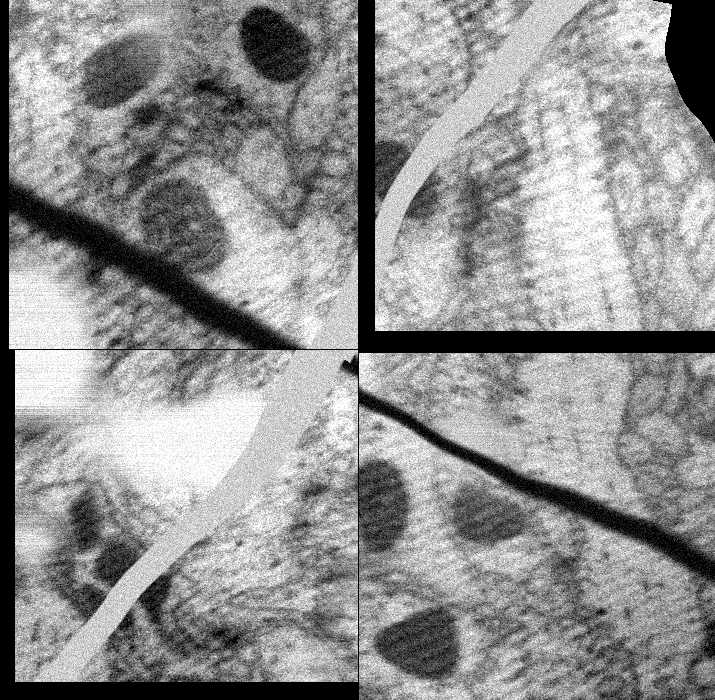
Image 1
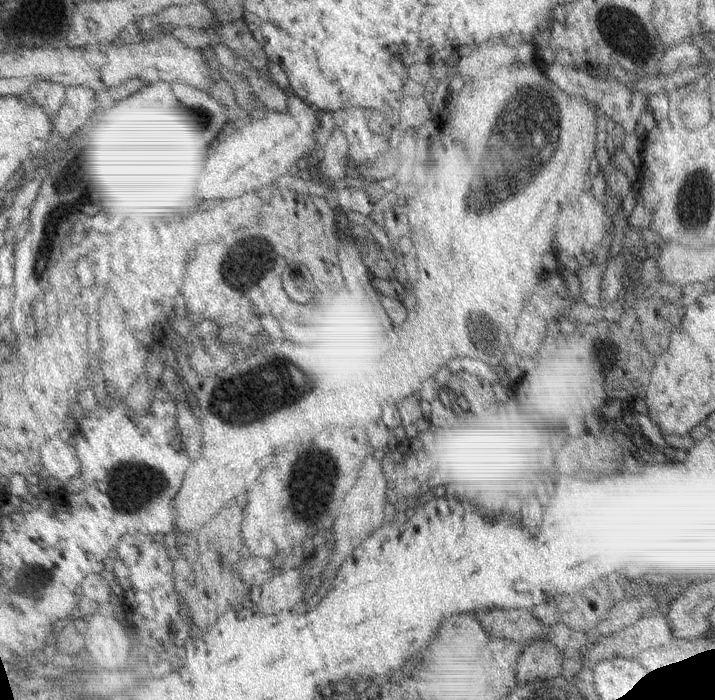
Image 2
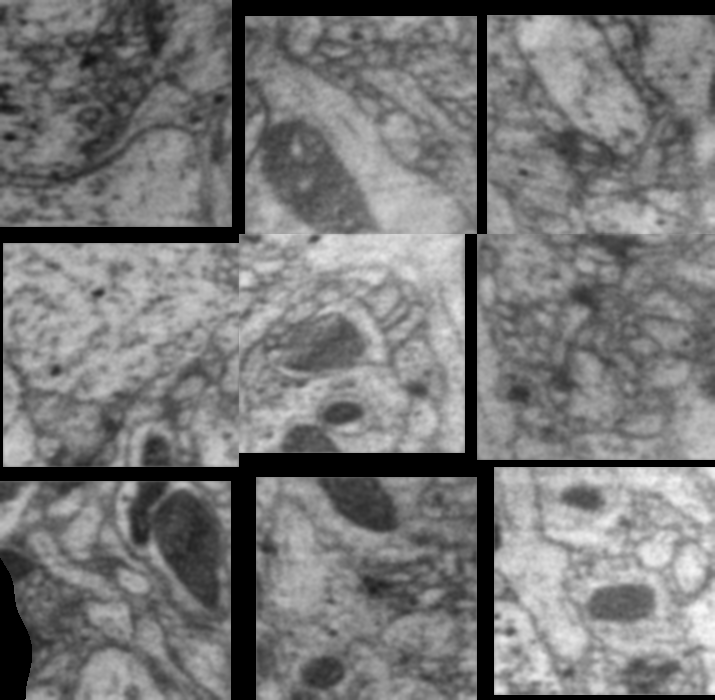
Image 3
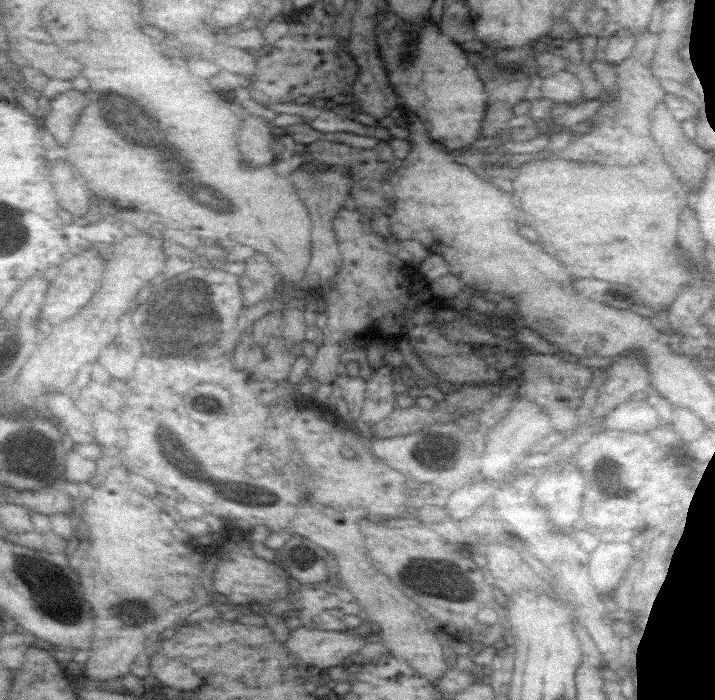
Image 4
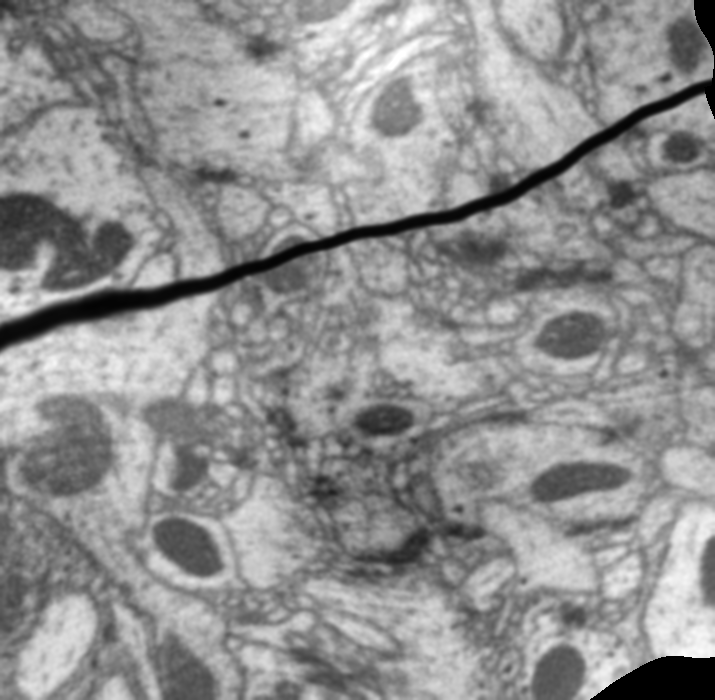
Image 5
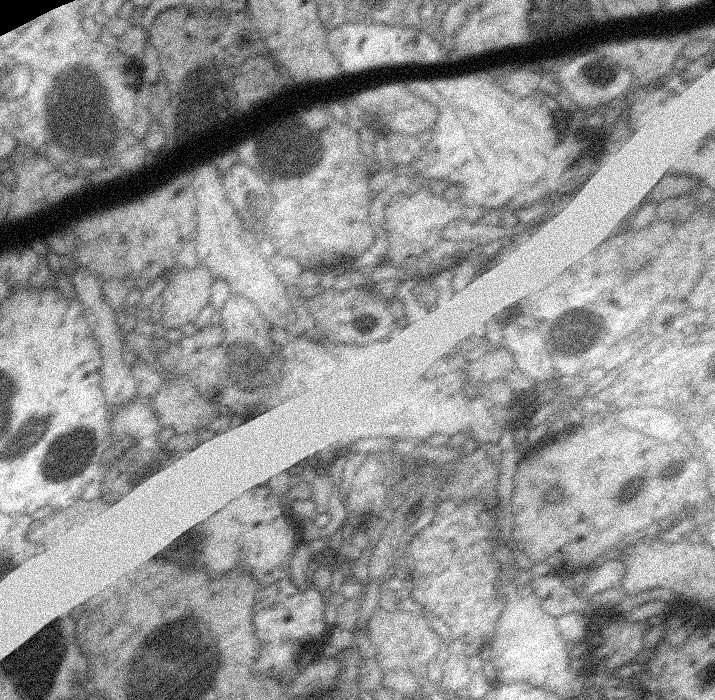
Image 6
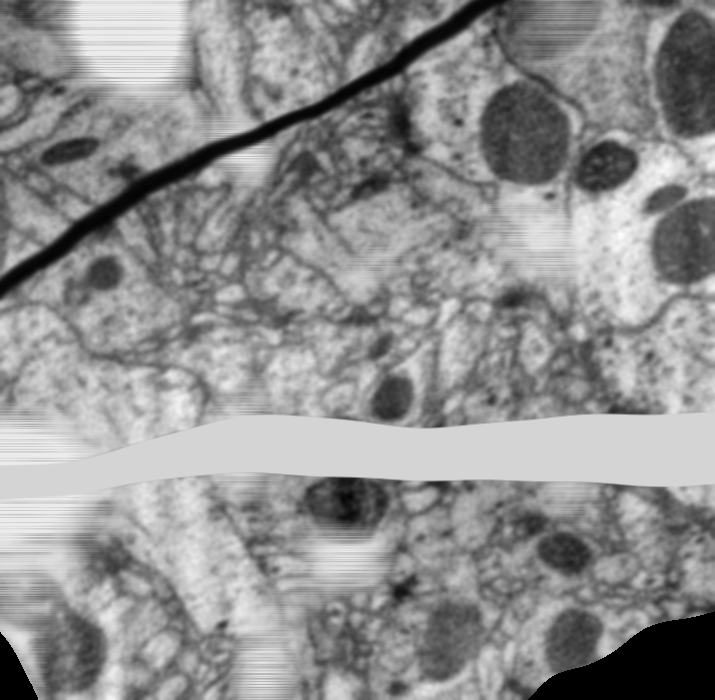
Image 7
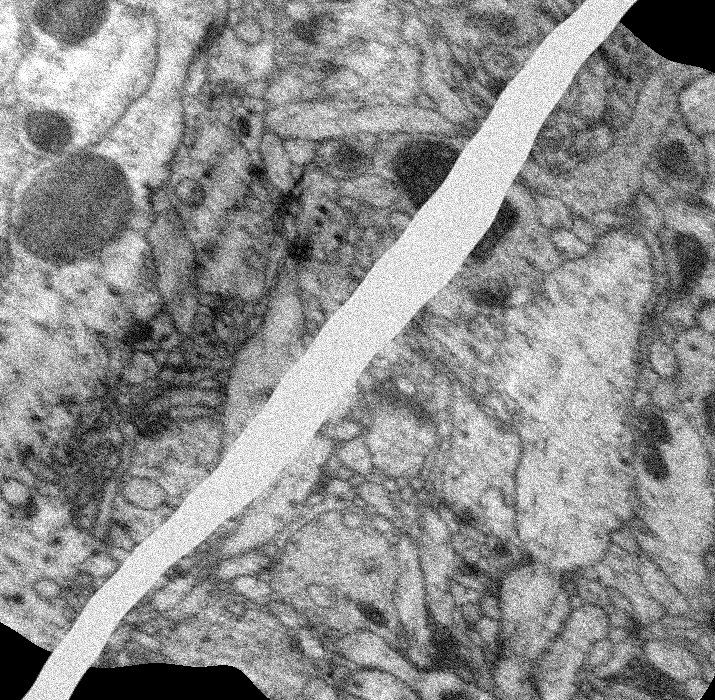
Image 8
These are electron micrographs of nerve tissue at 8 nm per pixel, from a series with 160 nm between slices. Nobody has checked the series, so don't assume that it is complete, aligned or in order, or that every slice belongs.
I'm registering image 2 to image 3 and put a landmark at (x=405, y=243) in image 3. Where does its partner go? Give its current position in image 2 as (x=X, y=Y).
(x=445, y=284)

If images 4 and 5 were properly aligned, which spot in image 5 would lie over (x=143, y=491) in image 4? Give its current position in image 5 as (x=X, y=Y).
(x=283, y=451)

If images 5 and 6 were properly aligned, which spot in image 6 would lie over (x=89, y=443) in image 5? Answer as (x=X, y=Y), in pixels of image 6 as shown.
(x=204, y=656)

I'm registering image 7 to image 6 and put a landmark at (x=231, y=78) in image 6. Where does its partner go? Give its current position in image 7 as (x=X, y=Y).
(x=408, y=655)

